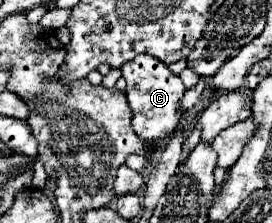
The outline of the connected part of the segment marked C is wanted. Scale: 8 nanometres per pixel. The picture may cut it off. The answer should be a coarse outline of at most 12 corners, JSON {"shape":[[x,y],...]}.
{"shape":[[149,55],[121,71],[133,131],[157,151],[183,117],[181,77]]}

